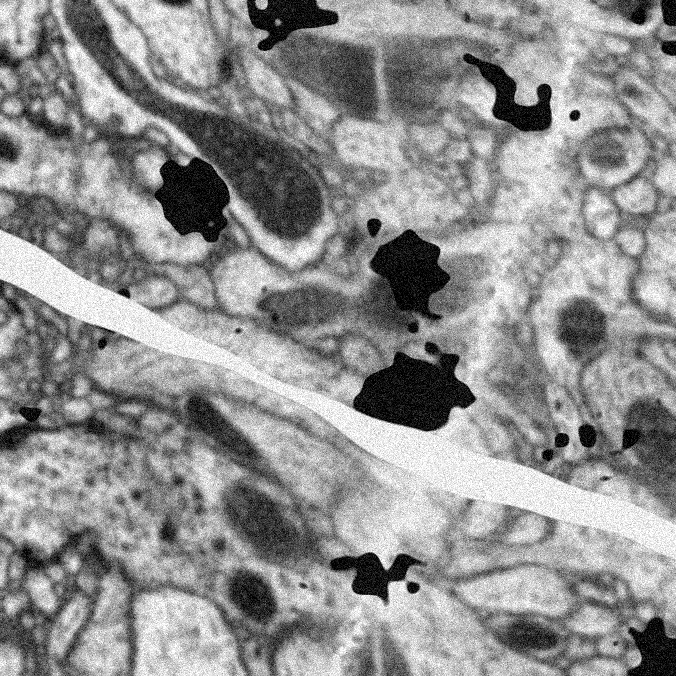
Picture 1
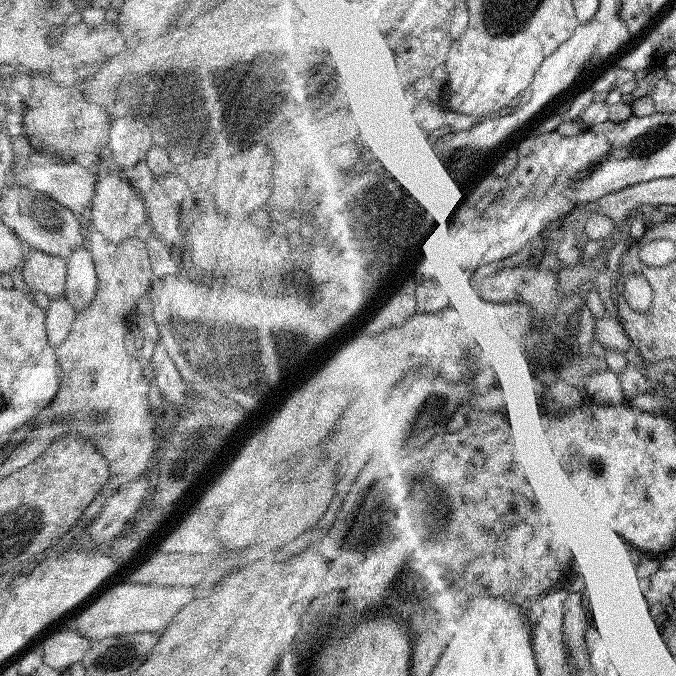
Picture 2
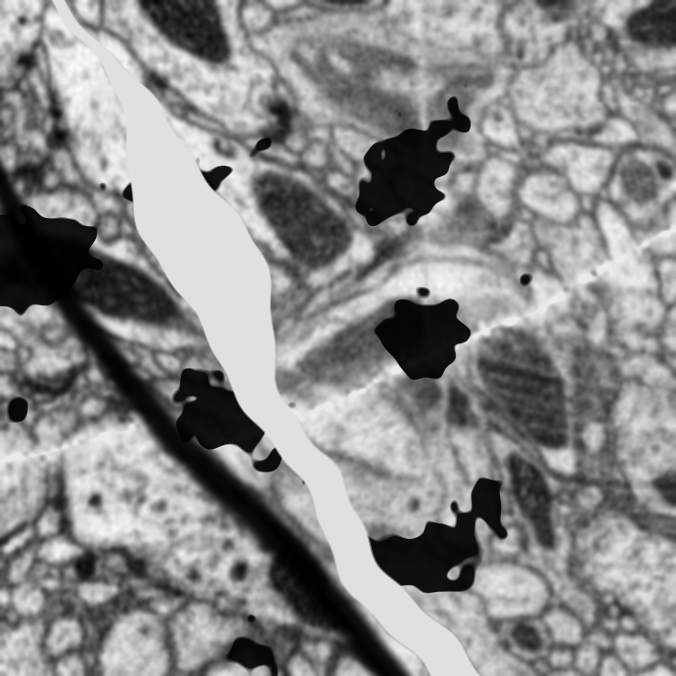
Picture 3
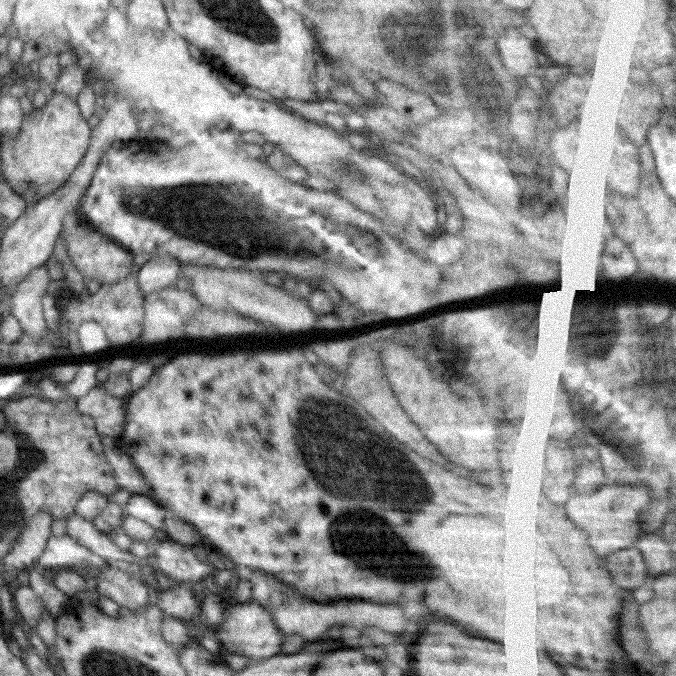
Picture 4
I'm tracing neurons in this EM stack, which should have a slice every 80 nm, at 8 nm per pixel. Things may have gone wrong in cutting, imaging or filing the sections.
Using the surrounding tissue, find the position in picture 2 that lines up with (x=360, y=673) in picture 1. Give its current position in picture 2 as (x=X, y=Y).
(x=309, y=671)

